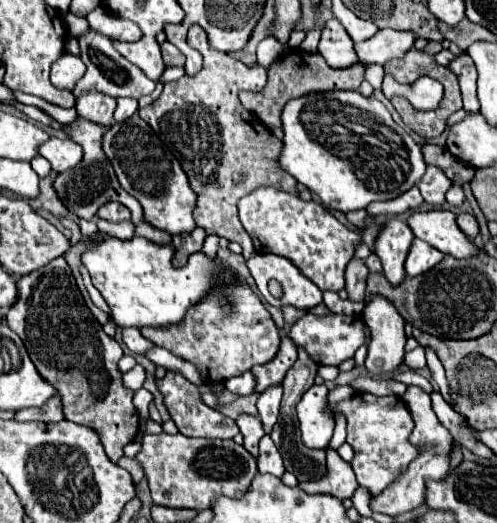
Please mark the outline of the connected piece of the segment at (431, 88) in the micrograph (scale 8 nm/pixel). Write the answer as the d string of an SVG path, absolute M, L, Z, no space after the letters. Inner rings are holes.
M384 75L382 91L388 99L400 95L404 97L416 111L434 111L440 107L440 101L444 99L444 87L432 77L418 77L410 85L396 83L390 75Z

